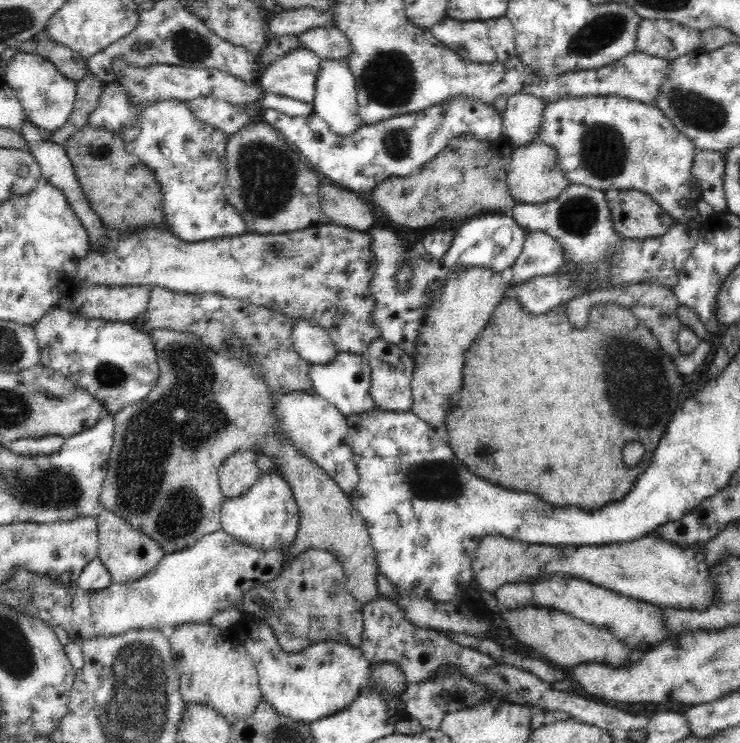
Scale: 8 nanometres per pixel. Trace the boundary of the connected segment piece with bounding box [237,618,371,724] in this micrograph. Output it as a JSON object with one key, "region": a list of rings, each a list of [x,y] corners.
{"region":[[[243,618],[238,628],[238,639],[245,653],[252,658],[252,662],[259,675],[259,688],[263,700],[270,703],[279,715],[302,720],[306,724],[316,720],[326,719],[342,712],[356,697],[368,690],[370,682],[370,664],[361,652],[361,647],[352,647],[350,644],[342,644],[338,641],[322,641],[308,645],[304,651],[286,653],[274,636],[274,631],[266,622],[255,619]]]}

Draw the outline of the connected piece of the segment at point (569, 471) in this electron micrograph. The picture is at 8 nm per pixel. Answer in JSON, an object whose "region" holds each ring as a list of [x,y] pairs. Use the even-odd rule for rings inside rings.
{"region":[[[512,297],[502,299],[494,310],[489,323],[484,327],[484,332],[475,338],[470,350],[466,351],[464,384],[462,384],[460,394],[453,396],[449,402],[445,424],[447,425],[449,445],[454,455],[464,462],[465,467],[470,472],[474,472],[476,476],[482,476],[487,481],[491,481],[493,485],[499,485],[505,489],[538,494],[542,500],[552,504],[553,507],[575,506],[591,511],[599,509],[609,502],[622,500],[634,486],[636,477],[648,468],[648,463],[653,457],[654,450],[664,434],[672,413],[676,412],[681,403],[678,394],[680,394],[684,382],[676,374],[672,360],[664,353],[650,329],[625,306],[618,303],[597,304],[592,308],[588,322],[583,329],[574,328],[568,320],[566,303],[552,308],[550,312],[535,316],[527,312],[516,299],[512,299]],[[632,440],[638,440],[644,445],[645,454],[635,467],[627,467],[620,450],[624,448],[626,442],[632,442]]]}

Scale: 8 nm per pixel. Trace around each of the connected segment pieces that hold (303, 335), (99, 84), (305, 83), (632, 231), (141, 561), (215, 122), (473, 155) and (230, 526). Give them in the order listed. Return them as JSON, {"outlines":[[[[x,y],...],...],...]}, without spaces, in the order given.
{"outlines":[[[[296,320],[292,329],[295,351],[310,364],[328,364],[339,350],[324,327],[314,320]]],[[[87,70],[86,76],[77,81],[76,100],[66,124],[58,130],[48,131],[48,139],[64,146],[69,138],[88,122],[88,116],[92,108],[96,108],[103,86],[104,83]]],[[[302,46],[290,50],[262,70],[260,86],[264,92],[310,104],[315,99],[320,61],[319,56]]],[[[638,190],[620,191],[617,198],[608,202],[609,213],[612,216],[612,227],[623,238],[646,240],[664,236],[671,224],[672,216],[668,215],[648,194]]],[[[101,506],[101,512],[100,514],[95,514],[95,519],[97,522],[97,539],[99,540],[97,557],[108,569],[112,583],[126,585],[140,580],[141,576],[155,569],[165,555],[164,549],[156,541],[134,529],[118,513],[112,513],[110,509]]],[[[213,96],[192,99],[187,103],[190,112],[194,113],[198,120],[220,129],[226,136],[233,135],[248,123],[257,122],[264,111],[258,101],[245,107],[218,100]]],[[[460,135],[452,139],[443,151],[415,173],[405,178],[384,180],[368,193],[368,197],[375,208],[380,209],[392,224],[413,229],[422,230],[430,227],[442,218],[459,222],[482,214],[508,215],[516,204],[507,184],[508,164],[512,151],[511,142],[506,136],[496,141],[484,141],[476,139],[474,135]]],[[[278,472],[260,473],[258,480],[243,495],[223,502],[221,529],[240,543],[258,549],[288,549],[299,529],[299,508],[290,485]]]]}

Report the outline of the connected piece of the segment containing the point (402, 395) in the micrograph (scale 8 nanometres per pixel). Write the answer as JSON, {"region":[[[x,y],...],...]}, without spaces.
{"region":[[[382,337],[372,340],[362,355],[371,366],[370,394],[376,408],[396,412],[410,411],[413,404],[411,391],[413,357]]]}

